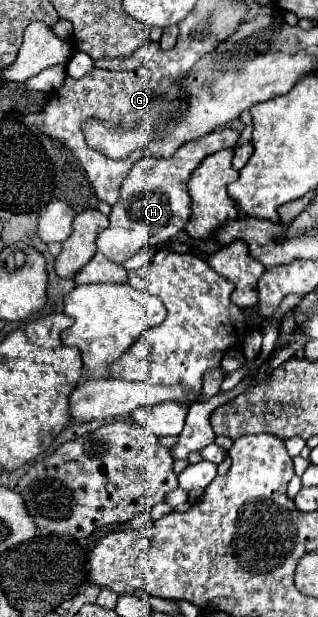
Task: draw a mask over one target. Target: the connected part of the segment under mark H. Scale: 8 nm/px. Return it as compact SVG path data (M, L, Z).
M226 127L222 131L208 133L196 141L182 145L170 159L140 159L134 169L130 169L128 177L120 187L120 201L112 207L108 229L104 229L96 239L98 251L104 253L110 261L122 265L134 253L148 245L164 245L176 241L192 213L190 197L186 191L190 173L210 153L226 147L236 147L238 137L240 133L236 133L232 127Z

